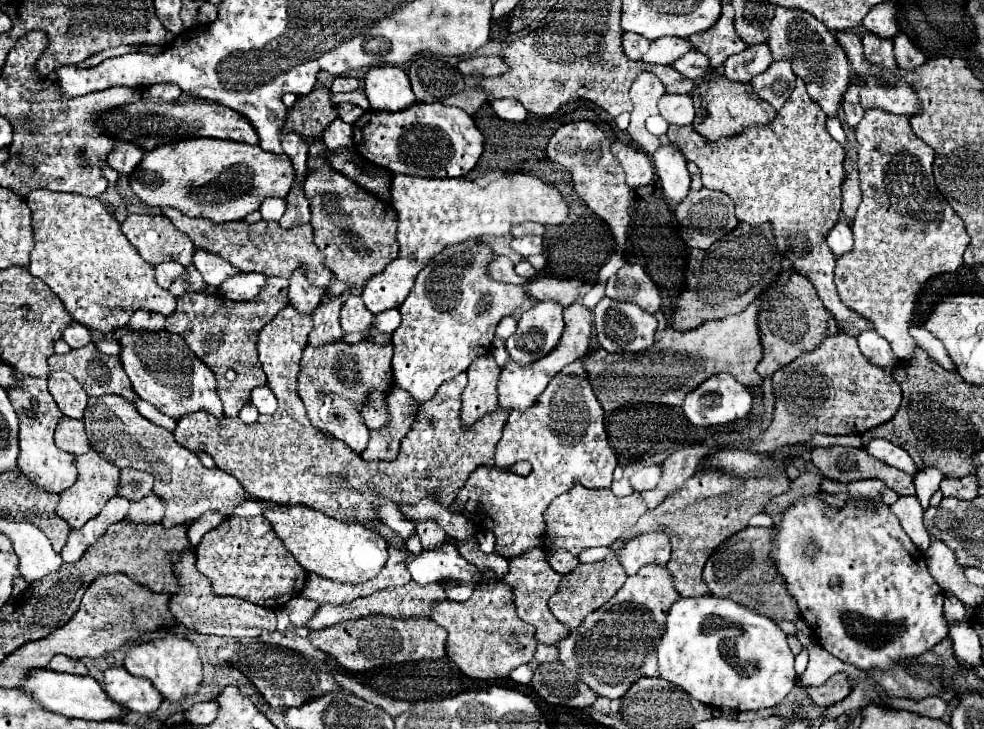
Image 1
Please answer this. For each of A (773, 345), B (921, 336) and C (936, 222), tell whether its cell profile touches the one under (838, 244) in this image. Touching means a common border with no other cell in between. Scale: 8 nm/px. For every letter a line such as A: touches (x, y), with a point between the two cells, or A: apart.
A: apart
B: apart
C: touches (852, 245)

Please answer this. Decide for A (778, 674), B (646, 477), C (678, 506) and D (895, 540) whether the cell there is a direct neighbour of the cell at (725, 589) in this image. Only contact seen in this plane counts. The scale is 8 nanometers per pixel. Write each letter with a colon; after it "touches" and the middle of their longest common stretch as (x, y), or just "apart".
A: touches (743, 605)
B: apart
C: touches (711, 554)
D: touches (781, 574)

